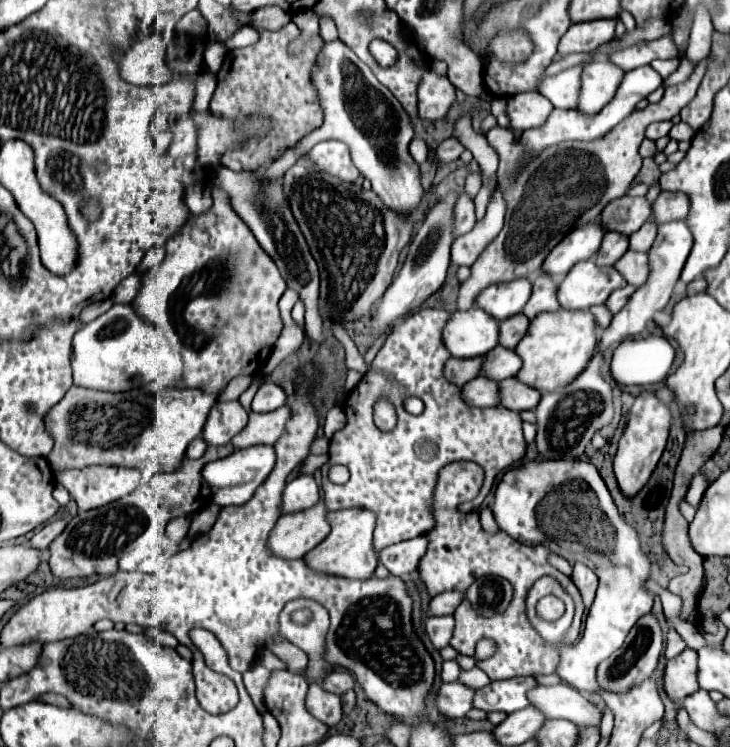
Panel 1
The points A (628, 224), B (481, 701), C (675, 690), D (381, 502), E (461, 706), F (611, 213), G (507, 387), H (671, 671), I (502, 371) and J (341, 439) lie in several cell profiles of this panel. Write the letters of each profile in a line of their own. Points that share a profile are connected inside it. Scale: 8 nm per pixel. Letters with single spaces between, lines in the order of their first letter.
A F
B
C H
D J
E
G
I

